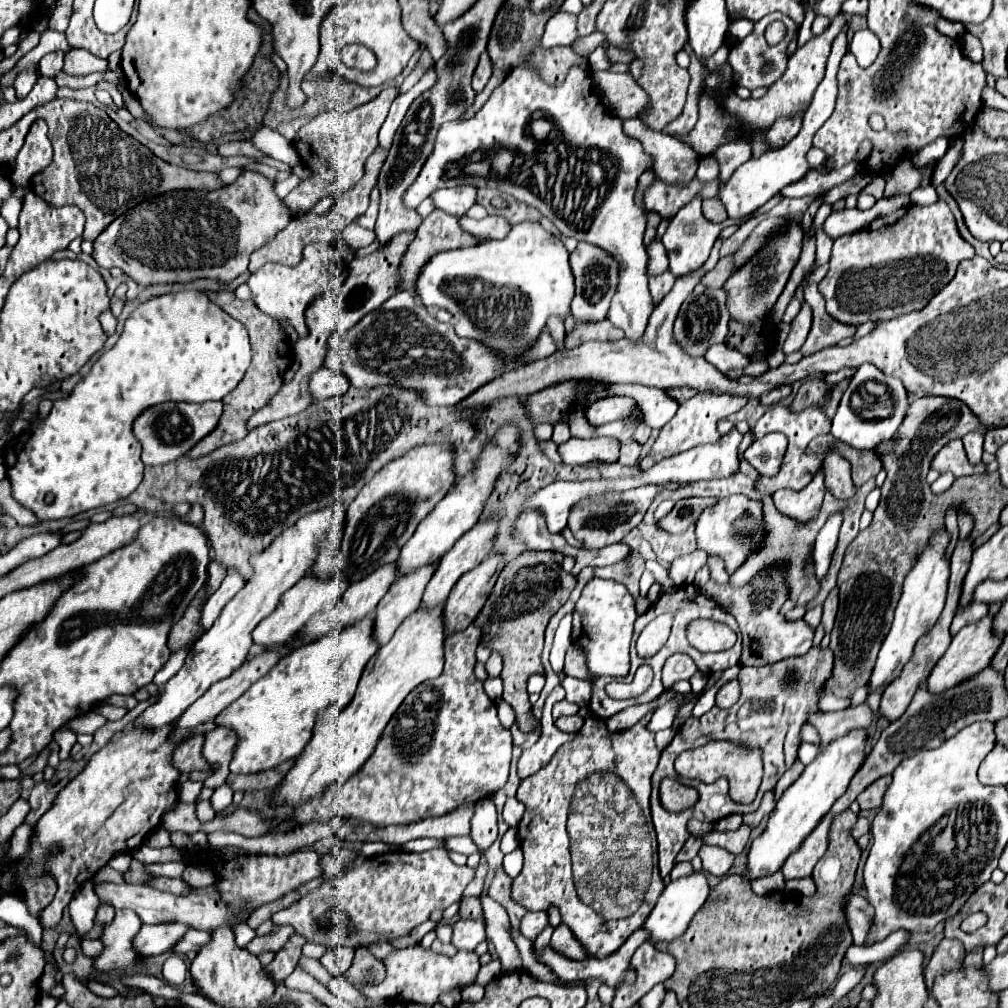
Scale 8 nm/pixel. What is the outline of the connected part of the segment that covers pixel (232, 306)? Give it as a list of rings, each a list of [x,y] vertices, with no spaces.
[[[206,291],[206,295],[218,303],[218,307],[222,307],[228,315],[232,315],[234,319],[238,319],[240,323],[244,323],[244,327],[248,329],[250,333],[250,343],[252,343],[252,365],[248,367],[244,379],[238,383],[238,387],[234,391],[230,391],[222,403],[224,403],[224,413],[216,425],[216,429],[206,435],[200,443],[196,443],[192,449],[190,449],[190,457],[200,457],[200,455],[206,455],[208,451],[214,451],[216,447],[224,445],[224,443],[230,443],[230,441],[236,441],[236,439],[242,439],[248,429],[248,419],[258,411],[262,409],[264,405],[270,403],[270,399],[280,391],[282,387],[282,381],[284,381],[284,373],[288,371],[288,367],[292,365],[294,361],[294,351],[292,351],[292,345],[290,345],[290,353],[288,353],[288,339],[284,337],[282,329],[280,329],[280,323],[272,317],[268,317],[264,311],[260,311],[252,301],[238,301],[234,293],[228,293],[228,291]]]

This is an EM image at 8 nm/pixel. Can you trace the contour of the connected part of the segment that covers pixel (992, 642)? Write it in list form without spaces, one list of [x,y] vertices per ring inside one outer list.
[[[984,617],[978,623],[966,625],[950,643],[948,651],[944,653],[944,657],[936,663],[936,667],[932,669],[926,687],[928,693],[944,693],[960,683],[964,683],[966,679],[972,679],[974,675],[978,675],[982,669],[986,669],[990,665],[992,655],[996,653],[1000,643],[996,643],[996,639],[992,639],[992,617]]]

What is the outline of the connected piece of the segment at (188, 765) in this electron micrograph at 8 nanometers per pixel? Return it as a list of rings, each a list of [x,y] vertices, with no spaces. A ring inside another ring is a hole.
[[[194,735],[192,739],[188,739],[188,743],[182,743],[180,747],[174,749],[172,765],[180,773],[192,773],[192,771],[210,769],[206,759],[200,755],[200,747],[202,747],[202,735]]]

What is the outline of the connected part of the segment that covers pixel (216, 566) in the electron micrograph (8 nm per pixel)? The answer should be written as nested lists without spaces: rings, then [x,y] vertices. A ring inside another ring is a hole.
[[[212,559],[212,561],[210,561],[210,565],[208,565],[208,573],[210,573],[210,577],[208,577],[210,589],[212,589],[212,591],[216,591],[216,589],[220,587],[220,583],[224,581],[226,569],[224,569],[224,565],[220,565],[216,559]]]

